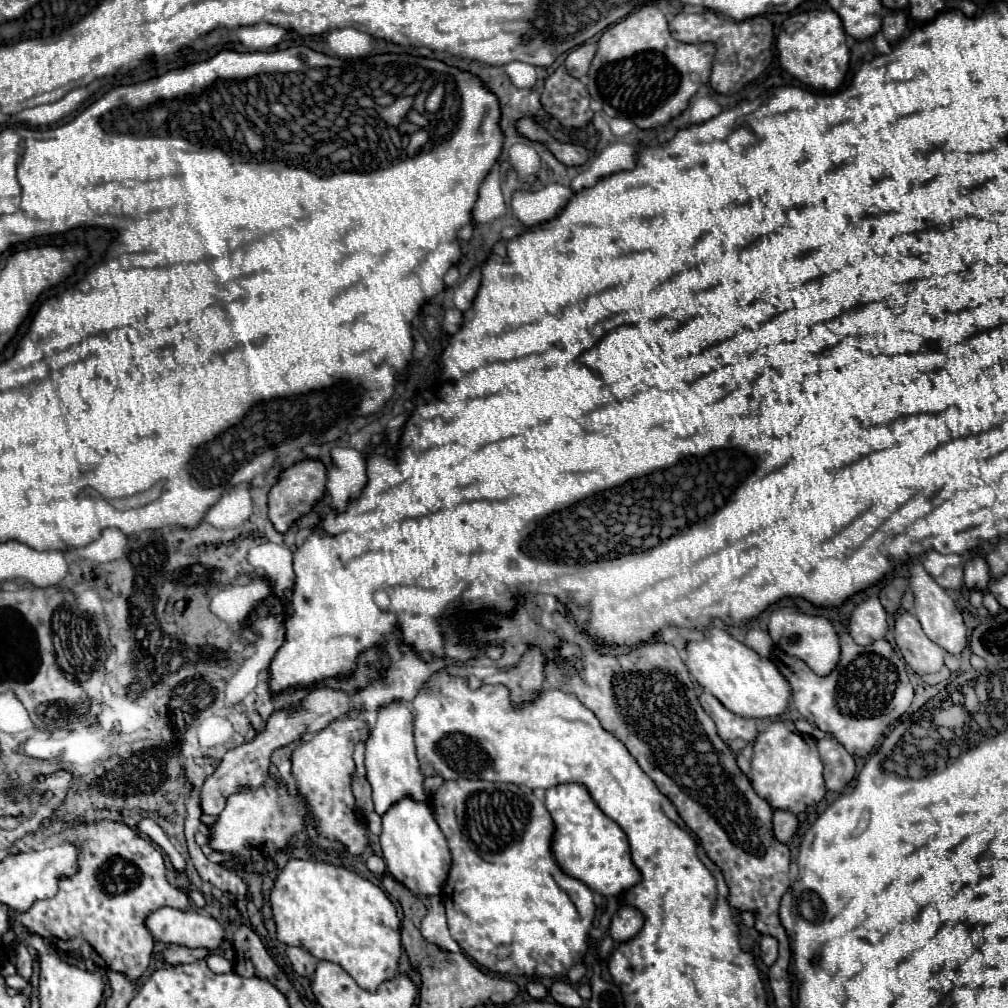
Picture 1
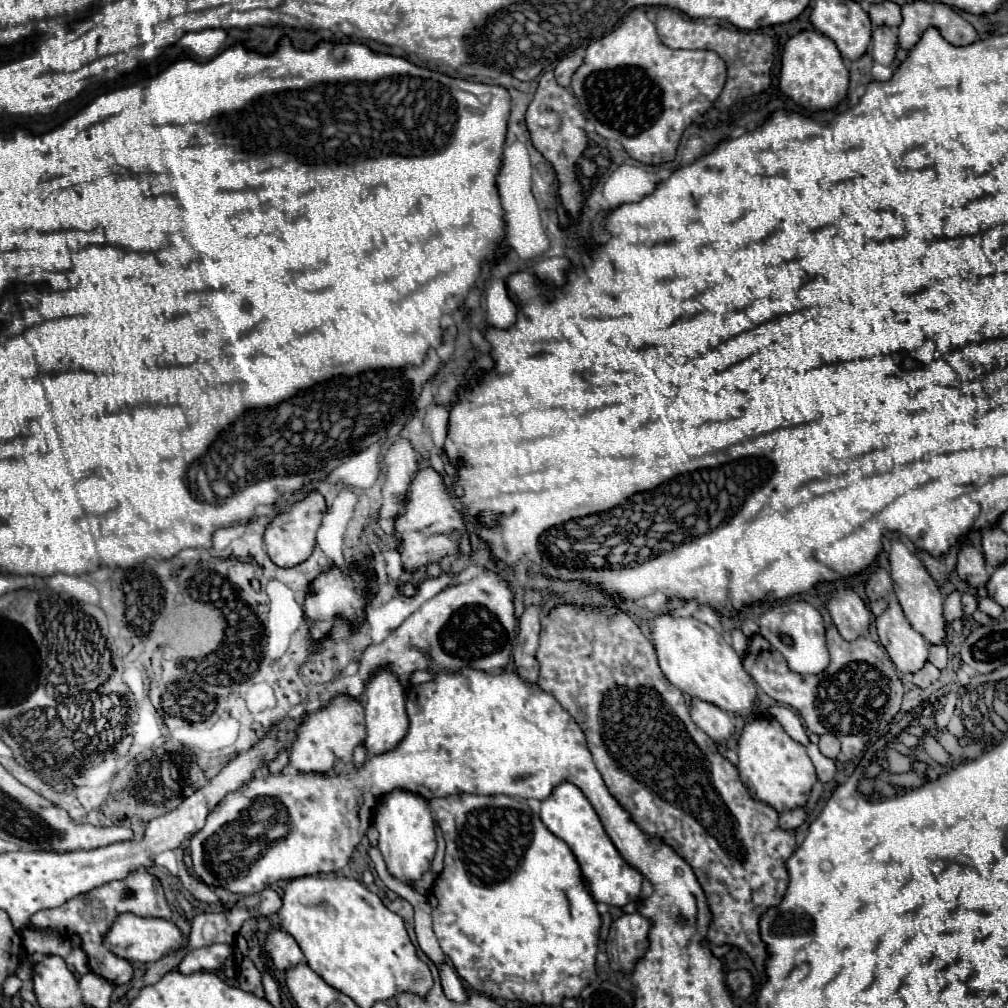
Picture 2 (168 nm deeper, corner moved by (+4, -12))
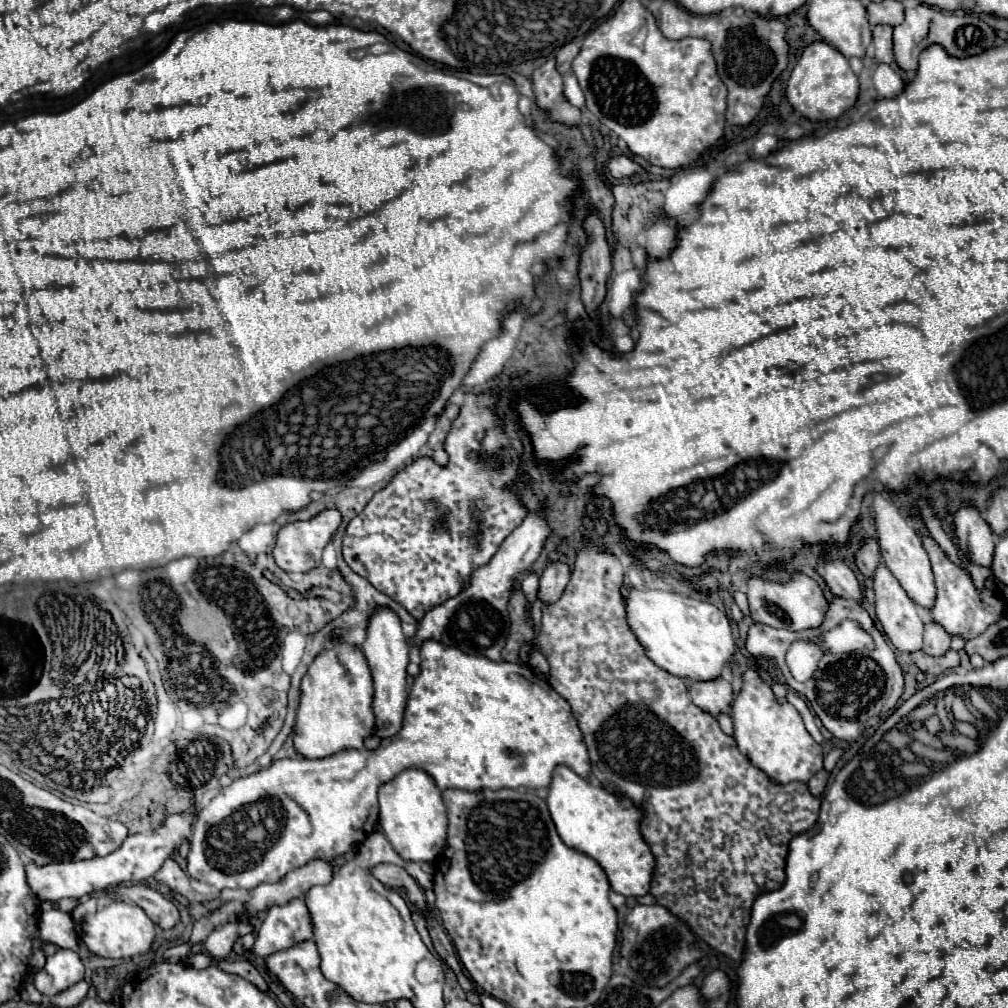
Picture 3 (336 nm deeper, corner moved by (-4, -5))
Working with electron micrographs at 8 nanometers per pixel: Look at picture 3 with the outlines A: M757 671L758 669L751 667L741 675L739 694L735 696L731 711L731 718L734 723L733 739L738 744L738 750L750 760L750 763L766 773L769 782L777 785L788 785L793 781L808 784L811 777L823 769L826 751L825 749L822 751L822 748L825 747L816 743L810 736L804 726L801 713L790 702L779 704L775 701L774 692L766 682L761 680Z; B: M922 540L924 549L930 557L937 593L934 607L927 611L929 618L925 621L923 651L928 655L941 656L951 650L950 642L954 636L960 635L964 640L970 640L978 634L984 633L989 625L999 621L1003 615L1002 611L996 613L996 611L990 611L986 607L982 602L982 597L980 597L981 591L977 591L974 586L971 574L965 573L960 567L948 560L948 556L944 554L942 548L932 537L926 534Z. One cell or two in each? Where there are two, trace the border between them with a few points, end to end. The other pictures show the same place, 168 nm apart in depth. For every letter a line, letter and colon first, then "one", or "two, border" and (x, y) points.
A: one
B: two, border (929, 618), (938, 622), (953, 636)

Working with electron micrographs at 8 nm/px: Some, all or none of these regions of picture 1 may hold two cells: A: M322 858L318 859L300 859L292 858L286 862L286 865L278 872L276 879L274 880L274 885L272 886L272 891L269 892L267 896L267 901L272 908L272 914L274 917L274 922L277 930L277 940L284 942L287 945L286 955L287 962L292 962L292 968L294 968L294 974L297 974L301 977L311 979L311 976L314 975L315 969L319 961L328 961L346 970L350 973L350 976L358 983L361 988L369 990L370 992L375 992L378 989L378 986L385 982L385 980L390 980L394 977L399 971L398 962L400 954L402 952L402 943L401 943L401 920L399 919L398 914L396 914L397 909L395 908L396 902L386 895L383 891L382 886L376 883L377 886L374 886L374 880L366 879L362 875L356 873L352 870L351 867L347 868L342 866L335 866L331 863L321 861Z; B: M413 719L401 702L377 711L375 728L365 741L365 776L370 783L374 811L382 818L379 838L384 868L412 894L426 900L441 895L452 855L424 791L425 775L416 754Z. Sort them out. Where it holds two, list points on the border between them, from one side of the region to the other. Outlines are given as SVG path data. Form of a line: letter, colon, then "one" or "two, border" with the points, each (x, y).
A: two, border (287, 946), (303, 947), (319, 960)
B: two, border (427, 802), (404, 797), (396, 801), (380, 816)

